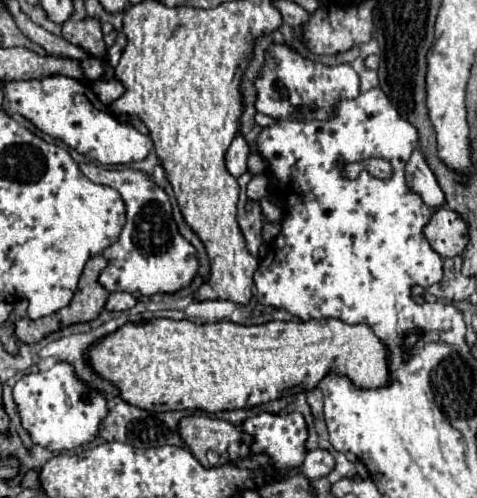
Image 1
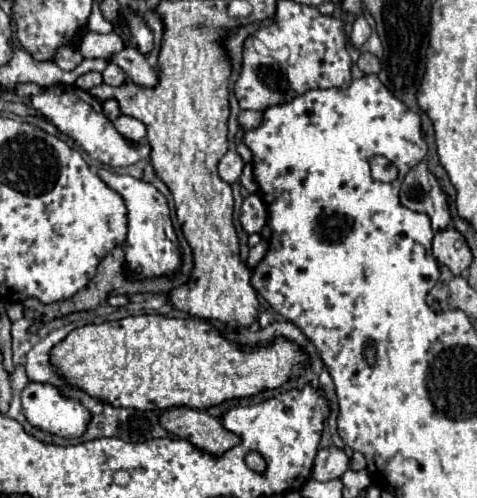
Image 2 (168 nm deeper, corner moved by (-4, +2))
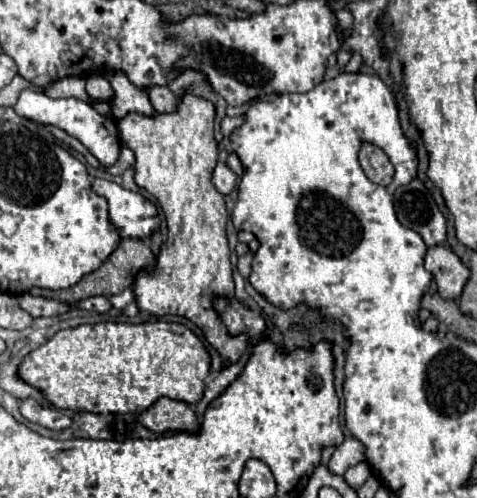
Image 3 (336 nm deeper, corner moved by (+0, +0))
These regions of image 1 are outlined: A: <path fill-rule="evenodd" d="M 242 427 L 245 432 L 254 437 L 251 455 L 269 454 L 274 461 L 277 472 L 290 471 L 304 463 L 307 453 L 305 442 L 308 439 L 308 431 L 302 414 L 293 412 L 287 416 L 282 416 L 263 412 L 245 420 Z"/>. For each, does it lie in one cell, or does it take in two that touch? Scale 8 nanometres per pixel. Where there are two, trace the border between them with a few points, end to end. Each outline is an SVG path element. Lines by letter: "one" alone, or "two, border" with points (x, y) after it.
A: one

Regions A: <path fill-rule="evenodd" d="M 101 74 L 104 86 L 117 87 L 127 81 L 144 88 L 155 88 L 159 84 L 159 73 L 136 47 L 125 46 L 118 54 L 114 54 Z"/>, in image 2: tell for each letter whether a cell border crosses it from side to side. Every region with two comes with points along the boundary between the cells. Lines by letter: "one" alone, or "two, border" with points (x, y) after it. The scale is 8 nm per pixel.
A: two, border (109, 62), (113, 61), (129, 80)

